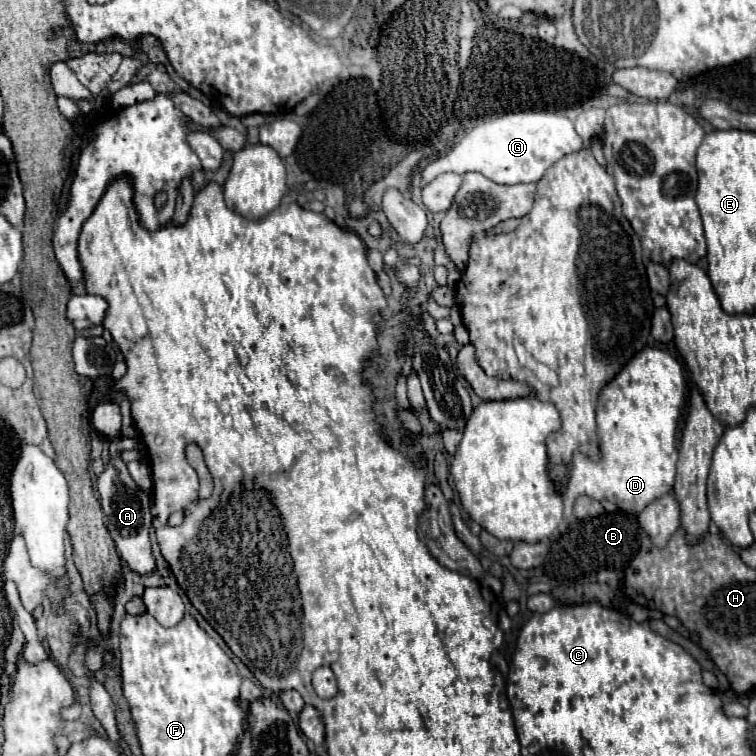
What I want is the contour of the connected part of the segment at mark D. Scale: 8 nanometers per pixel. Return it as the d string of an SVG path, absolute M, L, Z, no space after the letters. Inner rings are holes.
M643 347L635 353L623 369L601 389L597 403L597 437L599 437L599 461L583 453L573 455L573 471L567 487L567 503L573 503L579 495L589 495L597 501L609 499L619 509L629 513L641 513L653 499L669 493L675 483L677 465L677 423L681 417L685 397L685 381L681 365L669 353L657 347Z

